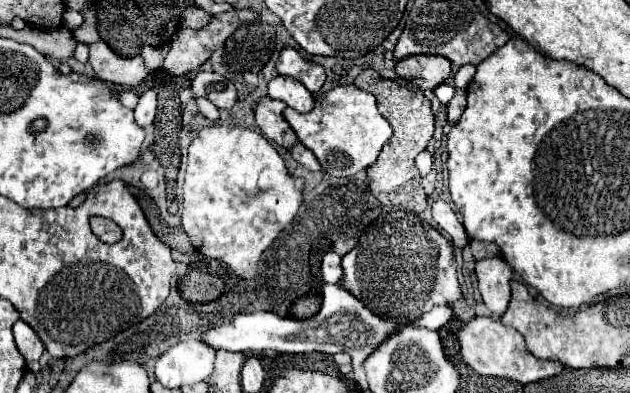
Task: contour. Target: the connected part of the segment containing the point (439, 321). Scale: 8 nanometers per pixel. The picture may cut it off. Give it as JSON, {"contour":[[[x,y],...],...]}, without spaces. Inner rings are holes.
{"contour":[[[435,306],[431,312],[427,312],[417,322],[411,322],[411,326],[429,326],[431,330],[439,330],[441,326],[445,326],[455,316],[457,316],[457,312],[451,306]]]}

